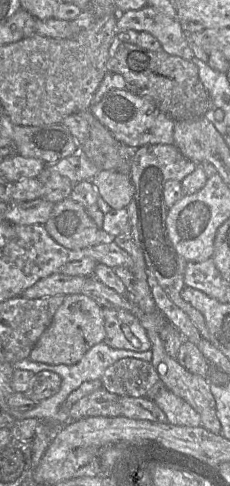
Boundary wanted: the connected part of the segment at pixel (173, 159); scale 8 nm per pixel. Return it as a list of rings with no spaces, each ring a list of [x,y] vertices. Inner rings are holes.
[[[174,144],[144,145],[134,151],[130,178],[135,187],[134,199],[137,210],[137,230],[146,267],[172,302],[184,311],[198,329],[202,338],[209,340],[205,318],[180,296],[185,287],[184,274],[187,261],[174,248],[167,231],[166,219],[169,208],[164,199],[164,185],[169,180],[181,182],[191,174],[198,163],[187,159]]]

